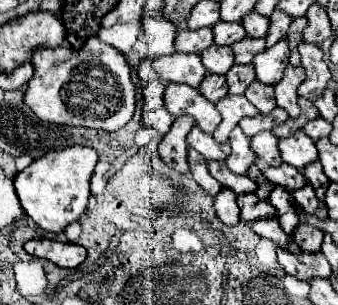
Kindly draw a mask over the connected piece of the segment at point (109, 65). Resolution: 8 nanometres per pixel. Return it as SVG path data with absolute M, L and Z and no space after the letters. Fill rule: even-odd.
M98 37L88 39L80 51L70 47L42 47L32 57L32 65L34 77L28 83L24 101L38 119L102 131L118 131L132 119L136 89L130 81L126 57Z

